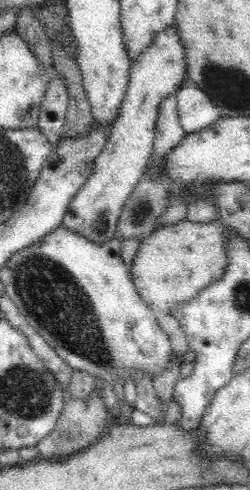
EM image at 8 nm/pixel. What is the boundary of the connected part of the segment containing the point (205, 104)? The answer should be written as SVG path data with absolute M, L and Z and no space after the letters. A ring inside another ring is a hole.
M185 79L177 97L177 115L185 133L195 133L212 126L221 117L221 112L204 90L196 82Z

